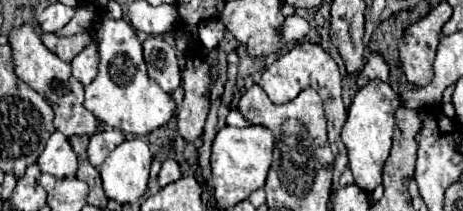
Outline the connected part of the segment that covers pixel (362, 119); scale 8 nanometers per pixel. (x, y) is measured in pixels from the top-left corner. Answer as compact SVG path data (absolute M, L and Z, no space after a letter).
M371 80L365 88L361 88L355 94L353 104L349 106L341 140L349 152L349 168L353 172L355 184L365 192L373 192L381 184L383 164L389 158L389 150L391 150L391 136L393 136L393 126L395 126L393 114L399 106L401 106L399 96L391 90L389 84L381 80Z

